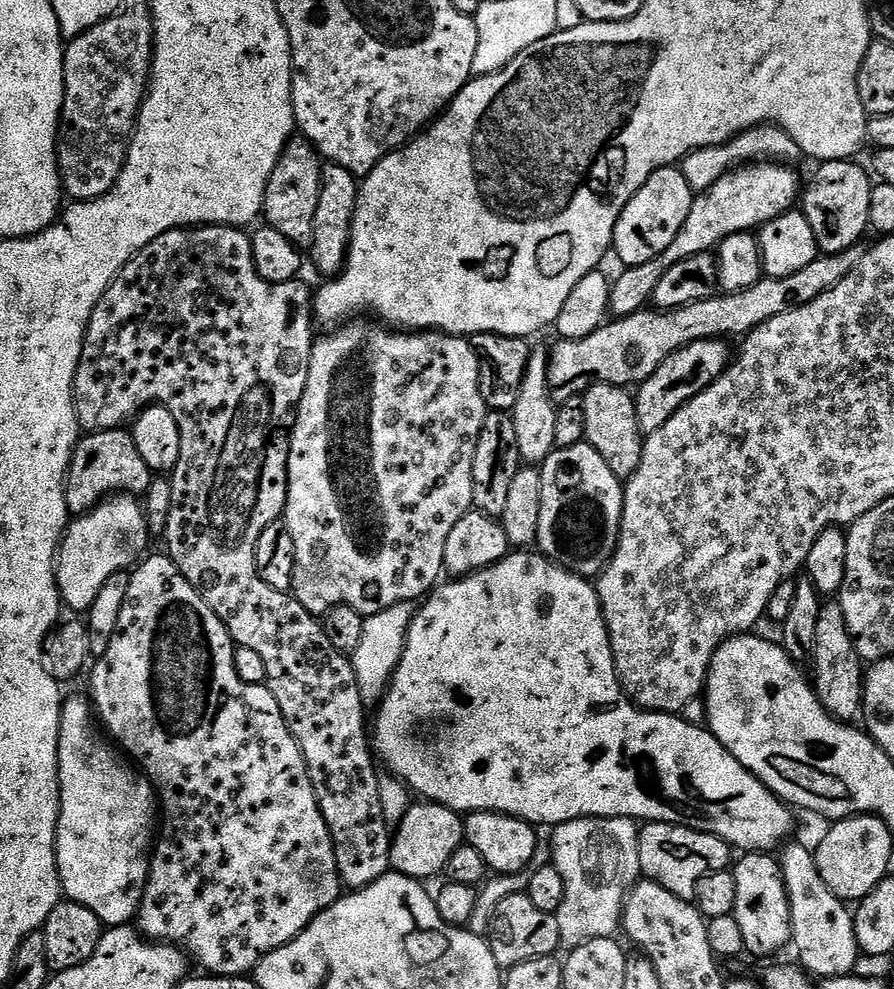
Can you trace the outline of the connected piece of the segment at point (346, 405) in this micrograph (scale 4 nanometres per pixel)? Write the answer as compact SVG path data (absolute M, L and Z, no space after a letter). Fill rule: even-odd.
M353 318L329 332L332 332L329 336L321 340L319 337L313 343L306 390L300 399L296 424L292 428L288 459L288 501L282 517L284 525L290 530L290 538L294 538L296 551L291 595L307 612L313 614L323 614L334 606L345 604L367 618L398 602L419 601L441 583L446 538L450 538L450 530L462 522L464 515L473 511L474 450L482 434L482 422L490 410L484 405L484 392L480 388L481 362L465 337L435 330L389 330L383 323L372 318Z

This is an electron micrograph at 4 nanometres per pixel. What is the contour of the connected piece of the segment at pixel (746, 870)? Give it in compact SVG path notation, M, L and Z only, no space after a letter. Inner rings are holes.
M750 852L741 855L731 869L736 887L735 917L742 930L744 951L752 956L772 956L792 943L790 926L790 904L784 879L780 873L780 862L767 852Z

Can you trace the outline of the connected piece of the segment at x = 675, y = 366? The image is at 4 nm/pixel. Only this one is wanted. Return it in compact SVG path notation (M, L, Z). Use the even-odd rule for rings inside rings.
M724 340L690 342L690 346L674 350L674 354L670 354L670 358L666 358L666 362L662 362L662 366L658 366L654 374L650 374L650 378L639 384L634 395L638 410L638 426L645 437L662 430L662 426L666 426L666 422L670 422L674 413L682 410L682 406L686 406L690 398L702 394L702 390L709 388L728 369L730 352L728 356L726 345Z

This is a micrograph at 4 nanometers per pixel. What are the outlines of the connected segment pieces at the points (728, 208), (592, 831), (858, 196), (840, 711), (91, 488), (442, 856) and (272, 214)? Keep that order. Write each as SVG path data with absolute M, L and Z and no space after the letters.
M754 162L732 169L706 191L699 193L691 204L686 225L678 232L670 246L658 257L638 267L627 267L619 278L613 281L611 306L613 317L632 316L641 311L650 301L658 282L671 267L696 253L713 251L730 234L755 231L782 213L793 209L795 198L800 194L797 174L787 165L778 162Z
M587 816L551 829L551 863L566 884L562 906L555 913L560 942L565 949L577 948L594 938L615 937L621 931L624 899L642 876L638 862L639 837L637 821L627 816Z
M825 160L817 168L820 169L803 189L802 211L810 222L810 230L814 230L817 249L823 255L833 256L847 248L857 247L864 232L869 231L870 194L874 180L852 160Z
M838 602L823 605L818 614L814 646L810 653L810 665L816 671L814 687L816 696L822 706L836 720L852 722L861 715L864 703L865 665L860 655L854 650L854 642L850 638L850 630L846 626L846 618L842 614L842 606Z
M107 428L101 432L90 432L81 435L76 441L76 449L72 451L72 464L68 468L66 483L64 485L64 497L69 513L73 517L91 512L102 500L117 494L143 494L152 485L154 474L142 462L142 454L138 454L138 446L134 446L134 438L131 431L124 428Z
M416 802L406 810L399 824L395 825L392 836L391 867L421 882L428 882L431 876L445 871L450 862L450 854L465 843L464 822L461 813L452 808L431 802Z
M293 138L284 147L284 152L278 158L278 166L274 166L274 174L270 174L270 182L264 195L264 211L262 213L267 227L278 230L278 234L288 238L297 248L304 250L311 245L314 238L314 214L318 214L318 194L320 193L320 173L322 157L309 140Z

